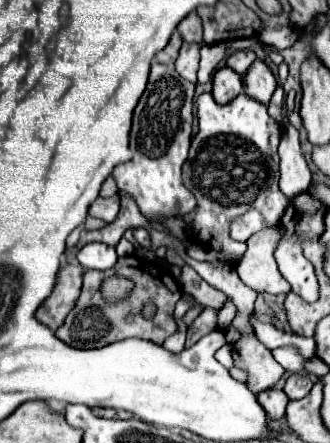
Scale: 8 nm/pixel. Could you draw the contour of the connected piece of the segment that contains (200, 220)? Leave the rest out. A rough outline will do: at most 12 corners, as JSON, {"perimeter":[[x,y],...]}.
{"perimeter":[[246,94],[196,98],[182,182],[190,234],[238,260],[230,222],[276,226],[282,128]]}

